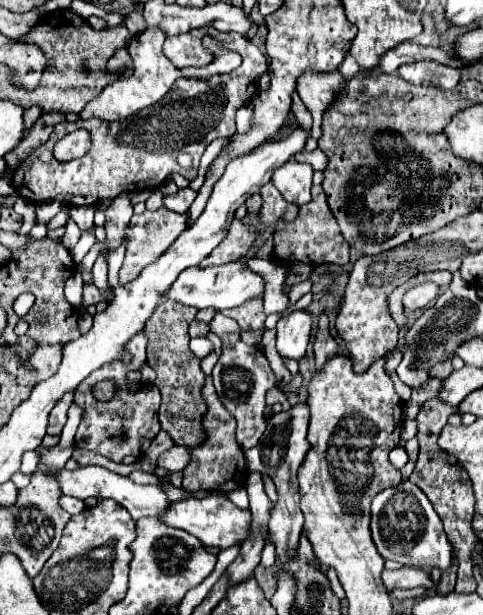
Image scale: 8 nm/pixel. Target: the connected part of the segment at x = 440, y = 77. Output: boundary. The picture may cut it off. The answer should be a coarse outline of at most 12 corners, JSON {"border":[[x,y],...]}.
{"border":[[437,61],[405,63],[399,77],[413,85],[453,89],[459,69]]}

